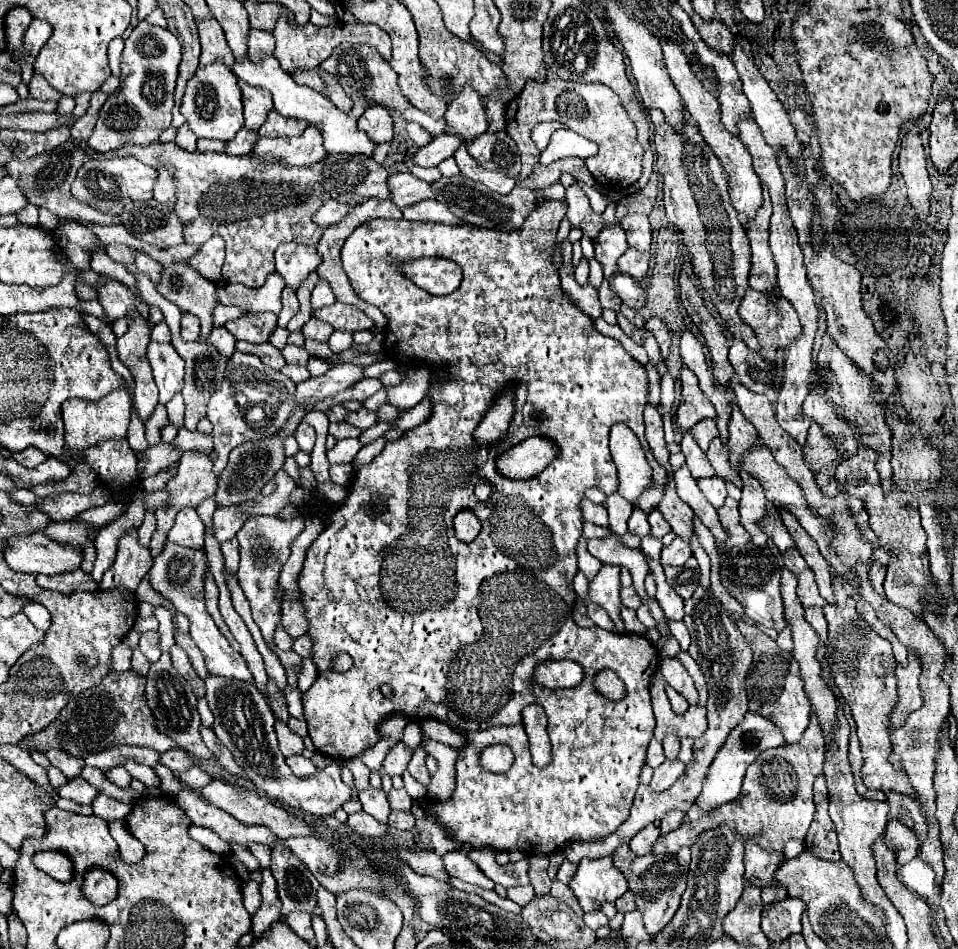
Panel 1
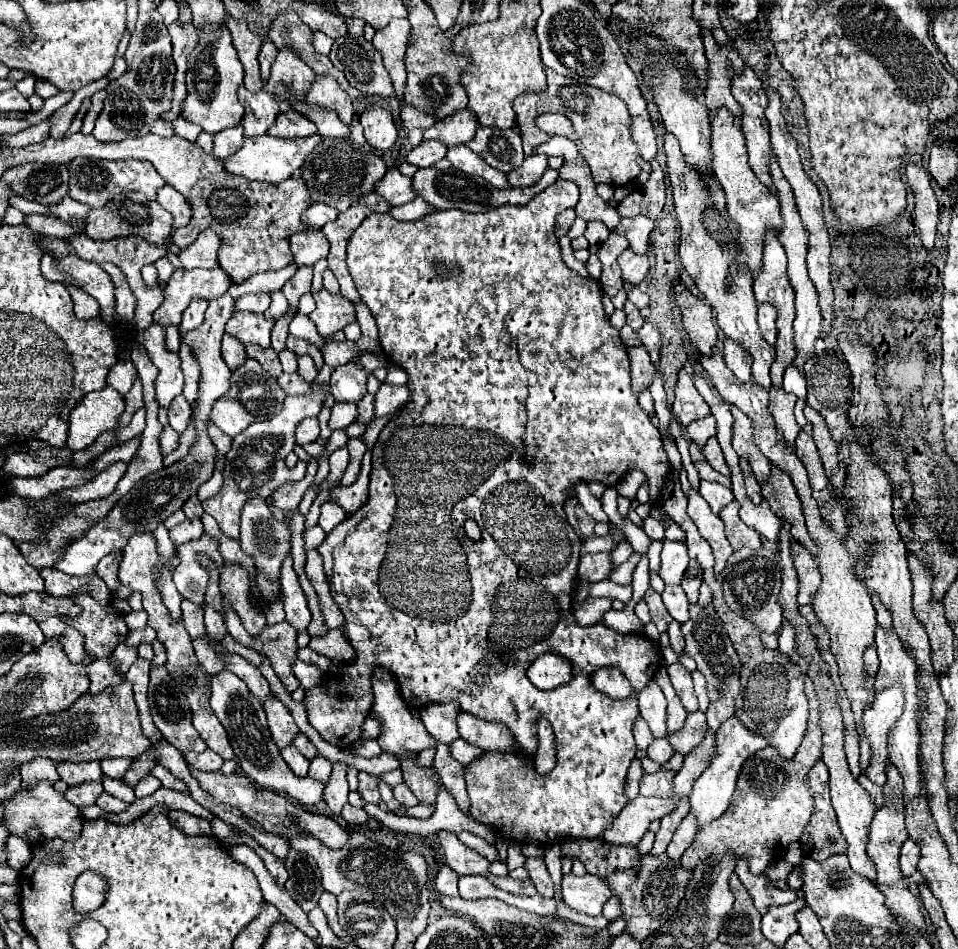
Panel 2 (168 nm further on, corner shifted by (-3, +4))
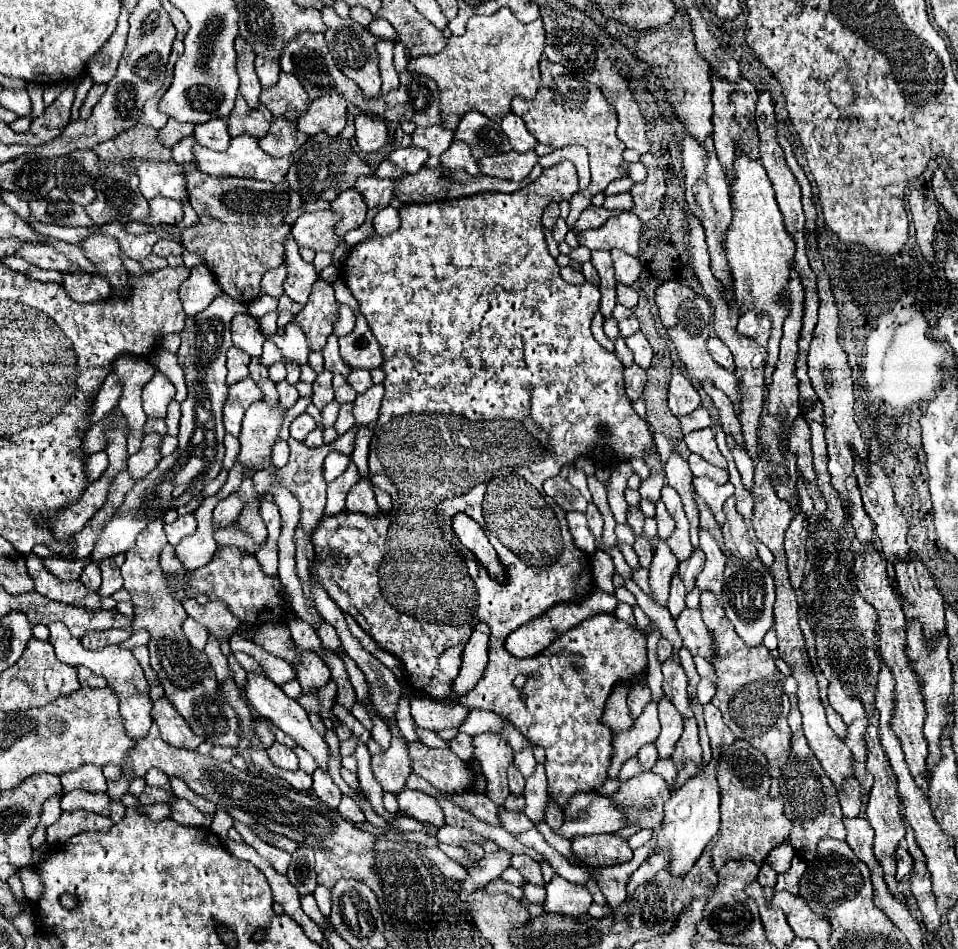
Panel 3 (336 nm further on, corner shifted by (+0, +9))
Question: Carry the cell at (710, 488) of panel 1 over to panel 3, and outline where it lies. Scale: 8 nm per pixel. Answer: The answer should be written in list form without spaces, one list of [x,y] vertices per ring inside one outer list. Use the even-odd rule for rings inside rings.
[[[700,477],[700,479],[694,479],[694,481],[692,481],[692,487],[694,487],[694,491],[704,499],[704,503],[708,505],[708,509],[712,511],[716,523],[718,523],[718,525],[724,525],[726,517],[724,517],[724,513],[722,513],[722,505],[724,505],[724,501],[734,493],[734,485],[732,485],[732,483],[716,485],[714,481],[708,481],[708,479]]]

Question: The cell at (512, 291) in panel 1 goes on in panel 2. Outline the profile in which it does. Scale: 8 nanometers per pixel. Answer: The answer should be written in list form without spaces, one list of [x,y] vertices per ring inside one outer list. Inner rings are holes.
[[[557,180],[551,184],[547,190],[537,194],[535,200],[531,200],[527,206],[501,206],[499,210],[483,212],[483,214],[467,214],[461,210],[437,210],[435,214],[427,214],[427,218],[415,220],[415,222],[401,222],[395,220],[389,214],[371,214],[367,220],[361,222],[361,226],[353,232],[347,244],[347,266],[349,272],[355,280],[357,292],[361,294],[363,304],[369,306],[371,314],[377,320],[379,326],[379,340],[383,346],[385,356],[397,364],[403,366],[409,374],[409,386],[413,390],[411,404],[405,406],[379,434],[379,442],[373,446],[373,470],[371,470],[371,482],[369,482],[369,500],[353,514],[349,514],[341,524],[337,524],[321,542],[317,552],[323,558],[325,564],[325,574],[331,582],[331,596],[337,602],[339,610],[345,616],[345,624],[341,628],[343,636],[351,642],[355,648],[355,660],[349,664],[339,666],[339,674],[327,676],[321,684],[315,684],[313,688],[305,690],[305,710],[309,724],[321,734],[321,738],[337,748],[351,748],[357,740],[361,740],[363,732],[363,722],[369,716],[373,708],[373,688],[371,688],[371,676],[375,668],[387,670],[407,702],[407,706],[419,710],[427,704],[447,704],[455,702],[461,706],[463,712],[473,714],[485,722],[501,722],[509,728],[515,740],[515,750],[507,752],[483,752],[479,758],[475,758],[471,764],[465,766],[465,782],[467,782],[467,792],[471,800],[469,816],[475,818],[477,822],[495,828],[503,838],[511,842],[531,842],[531,844],[551,844],[555,840],[565,840],[565,838],[603,838],[603,832],[611,828],[613,820],[619,816],[619,812],[625,808],[629,802],[625,796],[625,782],[627,782],[627,770],[631,760],[637,754],[635,738],[633,738],[633,724],[641,716],[637,700],[631,698],[631,702],[617,702],[611,700],[609,696],[597,692],[591,684],[591,674],[603,666],[619,666],[621,672],[631,680],[635,690],[641,690],[647,686],[647,682],[655,676],[655,670],[661,666],[661,652],[659,644],[649,640],[645,634],[621,634],[605,624],[595,624],[595,626],[579,626],[573,618],[573,576],[577,582],[577,564],[579,564],[579,550],[581,550],[581,540],[575,534],[571,526],[563,526],[563,534],[567,534],[567,542],[571,542],[571,558],[567,558],[567,566],[559,572],[535,572],[523,570],[519,562],[511,562],[499,546],[495,546],[495,538],[487,534],[487,530],[481,530],[481,540],[473,542],[467,538],[463,532],[463,522],[467,518],[473,518],[475,522],[483,522],[483,506],[487,506],[487,498],[499,490],[499,486],[527,486],[527,490],[535,490],[539,498],[543,498],[543,506],[551,510],[551,514],[559,514],[559,522],[567,522],[563,504],[567,502],[569,496],[573,496],[575,484],[583,482],[601,482],[607,487],[613,487],[619,478],[624,476],[629,468],[641,470],[647,479],[651,481],[649,485],[649,494],[651,500],[656,502],[659,499],[659,492],[669,474],[669,460],[665,450],[661,448],[661,434],[657,426],[651,424],[651,416],[645,414],[637,402],[637,394],[631,388],[631,362],[627,356],[627,346],[621,342],[619,330],[615,330],[603,310],[601,304],[601,288],[593,280],[583,280],[577,276],[573,270],[565,266],[561,260],[561,248],[557,244],[555,236],[555,218],[559,212],[575,206],[579,200],[579,190],[573,182],[567,180]],[[443,262],[449,268],[449,278],[439,280],[433,274],[433,264]],[[521,350],[525,350],[527,358],[521,356]],[[537,362],[537,366],[535,366]],[[529,380],[531,380],[531,402],[529,402],[529,412],[527,412],[527,398],[529,398]],[[525,412],[525,416],[523,416]],[[533,462],[533,466],[525,464]],[[393,478],[401,478],[401,506],[399,498],[395,494],[395,484]],[[327,558],[333,560],[333,566],[327,568]],[[555,630],[555,636],[553,636]],[[487,634],[491,634],[491,642],[487,642]],[[543,652],[555,652],[563,658],[567,658],[573,664],[573,674],[575,674],[575,689],[570,689],[569,684],[560,686],[553,690],[537,690],[525,676],[527,666]],[[503,658],[503,662],[499,662]],[[545,716],[555,734],[555,744],[557,744],[557,768],[553,768],[549,774],[541,776],[533,768],[533,752],[537,750],[537,720]]]

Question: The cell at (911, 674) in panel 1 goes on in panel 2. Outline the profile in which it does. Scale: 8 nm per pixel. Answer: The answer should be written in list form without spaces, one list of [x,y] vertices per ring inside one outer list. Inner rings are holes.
[[[893,684],[891,688],[877,694],[873,706],[863,714],[863,724],[867,730],[867,738],[871,742],[871,762],[867,768],[867,778],[879,786],[885,784],[887,774],[887,738],[889,730],[895,726],[895,722],[901,718],[905,708],[905,692],[901,684]]]

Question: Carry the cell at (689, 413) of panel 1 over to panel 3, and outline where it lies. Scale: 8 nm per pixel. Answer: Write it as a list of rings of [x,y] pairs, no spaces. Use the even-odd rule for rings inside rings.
[[[680,373],[672,375],[670,389],[668,389],[668,407],[670,407],[670,411],[676,417],[688,415],[688,413],[692,413],[694,409],[700,407],[700,395],[698,395],[698,391]]]

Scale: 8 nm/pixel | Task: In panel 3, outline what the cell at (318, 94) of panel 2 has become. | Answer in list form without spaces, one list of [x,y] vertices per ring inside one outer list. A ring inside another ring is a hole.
[[[324,95],[310,103],[308,113],[298,119],[298,131],[314,137],[316,133],[338,135],[346,125],[346,101],[338,95]]]

